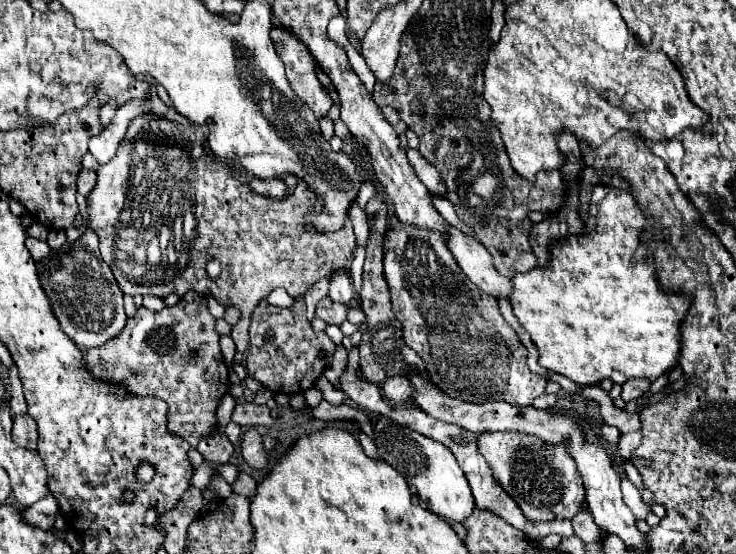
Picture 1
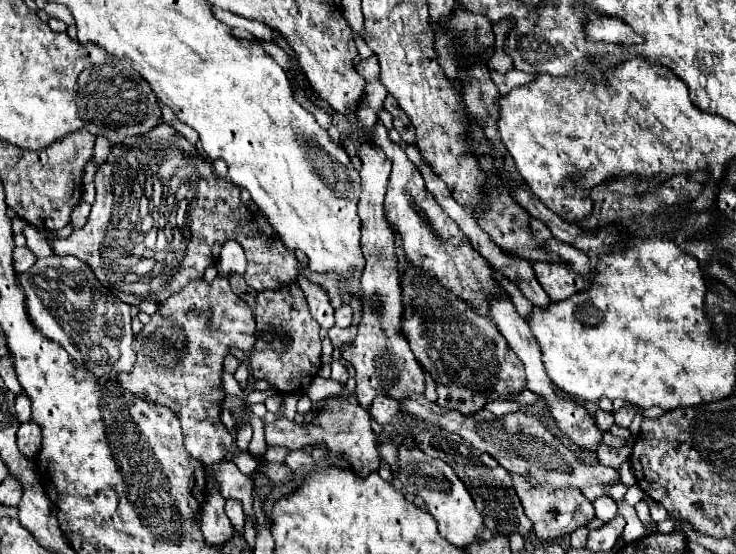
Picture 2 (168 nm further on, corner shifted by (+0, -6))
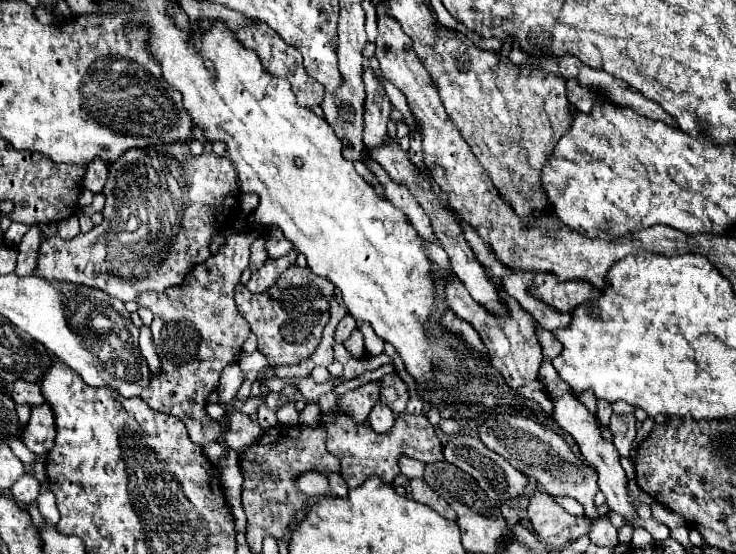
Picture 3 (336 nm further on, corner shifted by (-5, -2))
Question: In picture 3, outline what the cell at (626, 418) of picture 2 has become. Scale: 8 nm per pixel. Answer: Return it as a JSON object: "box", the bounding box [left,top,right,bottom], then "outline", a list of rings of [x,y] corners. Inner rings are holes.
{"box":[611,414,635,458],"outline":[[[613,414],[611,416],[611,432],[613,432],[613,444],[617,446],[619,454],[629,458],[631,442],[635,440],[635,416],[633,414]]]}

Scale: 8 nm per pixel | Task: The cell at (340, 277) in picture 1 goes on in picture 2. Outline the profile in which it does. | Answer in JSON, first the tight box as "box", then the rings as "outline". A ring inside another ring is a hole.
{"box":[336,304,352,328],"outline":[[[344,304],[336,310],[336,326],[338,328],[348,328],[350,324],[352,324],[352,308],[348,304]]]}

